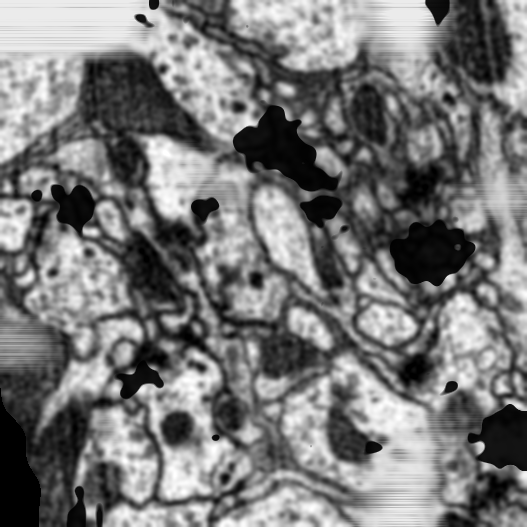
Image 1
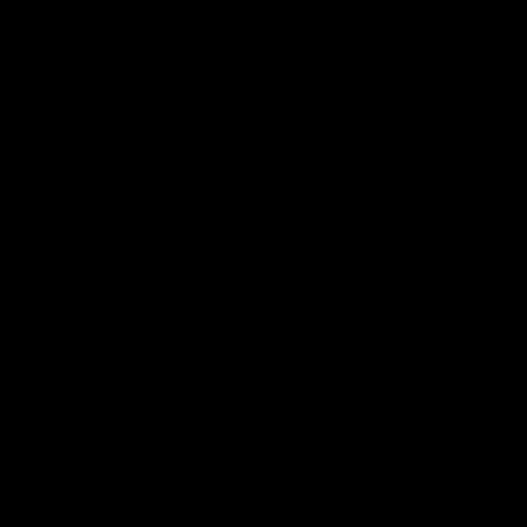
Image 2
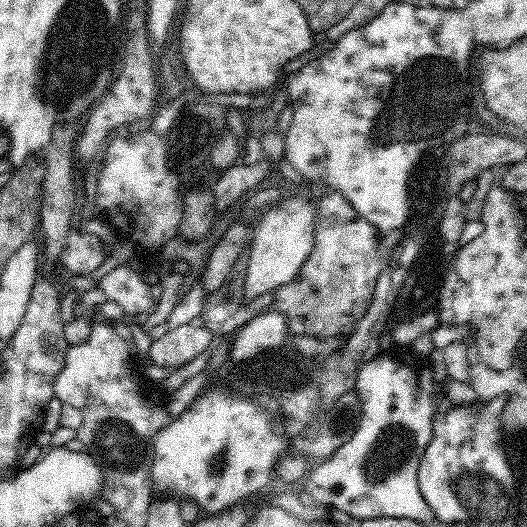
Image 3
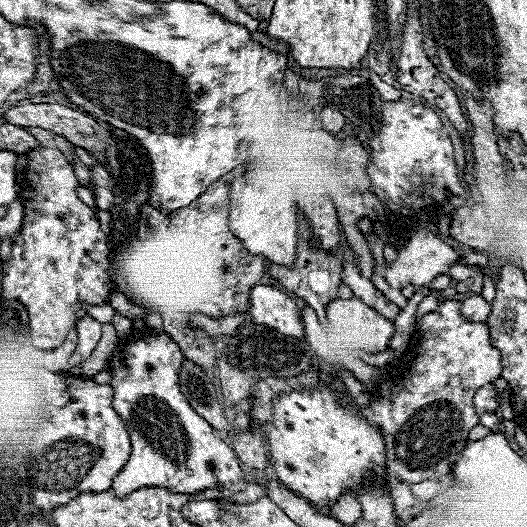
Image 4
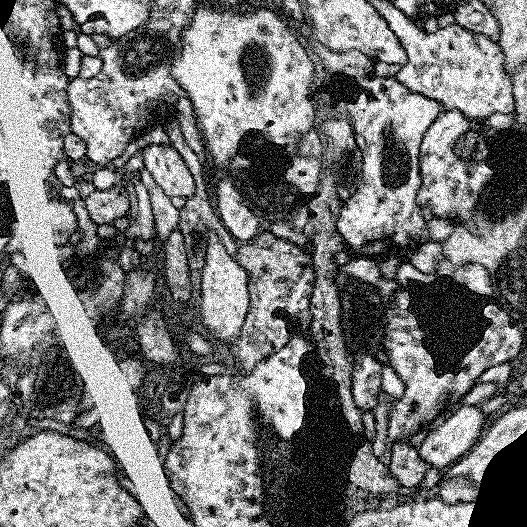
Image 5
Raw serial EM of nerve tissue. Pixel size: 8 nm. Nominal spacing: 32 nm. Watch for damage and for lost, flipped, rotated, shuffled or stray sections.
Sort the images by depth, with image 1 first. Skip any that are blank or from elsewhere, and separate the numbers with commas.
1, 5, 3, 4

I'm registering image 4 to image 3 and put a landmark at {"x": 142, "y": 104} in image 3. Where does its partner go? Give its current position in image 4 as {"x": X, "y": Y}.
{"x": 407, "y": 81}

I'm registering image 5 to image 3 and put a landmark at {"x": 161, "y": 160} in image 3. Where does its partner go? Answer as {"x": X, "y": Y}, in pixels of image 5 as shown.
{"x": 43, "y": 355}

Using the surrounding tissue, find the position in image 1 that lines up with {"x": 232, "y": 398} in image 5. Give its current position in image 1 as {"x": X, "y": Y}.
{"x": 224, "y": 135}

